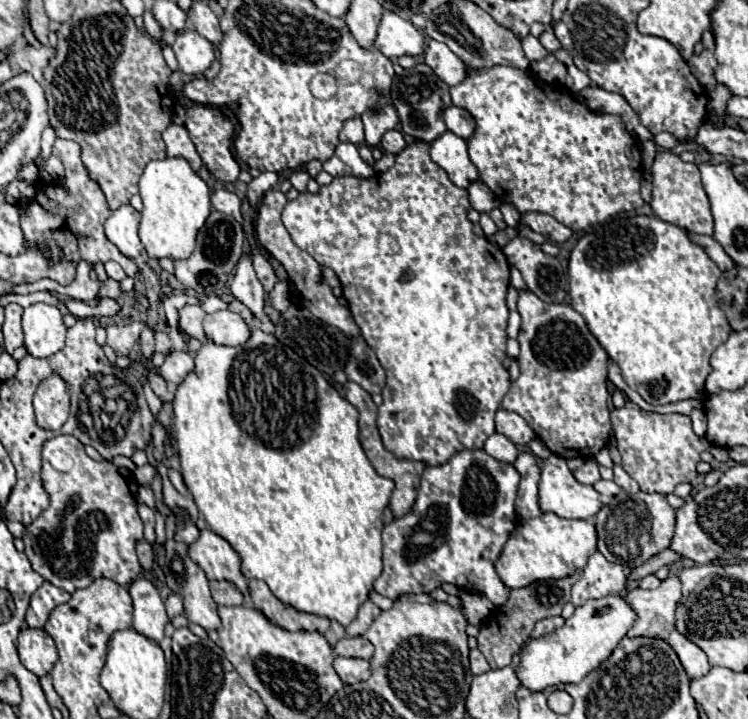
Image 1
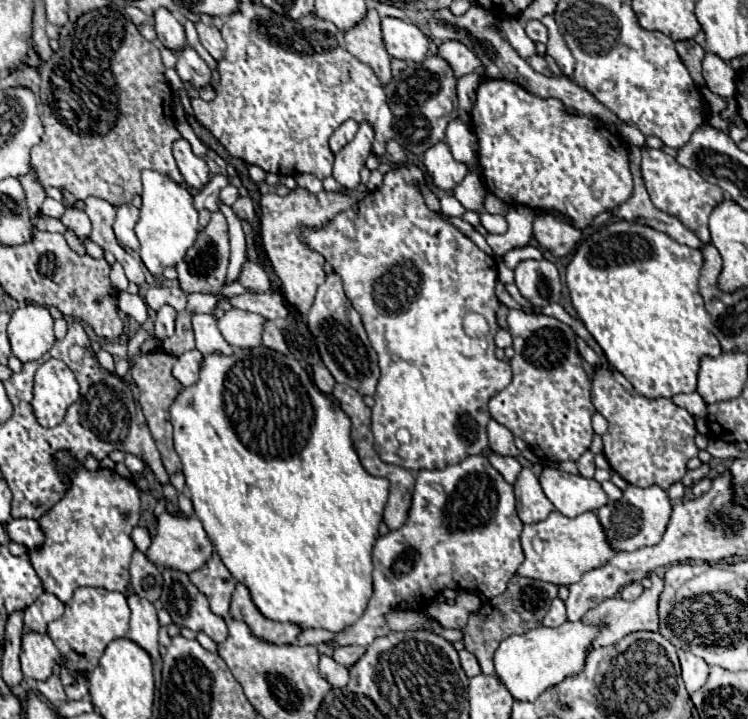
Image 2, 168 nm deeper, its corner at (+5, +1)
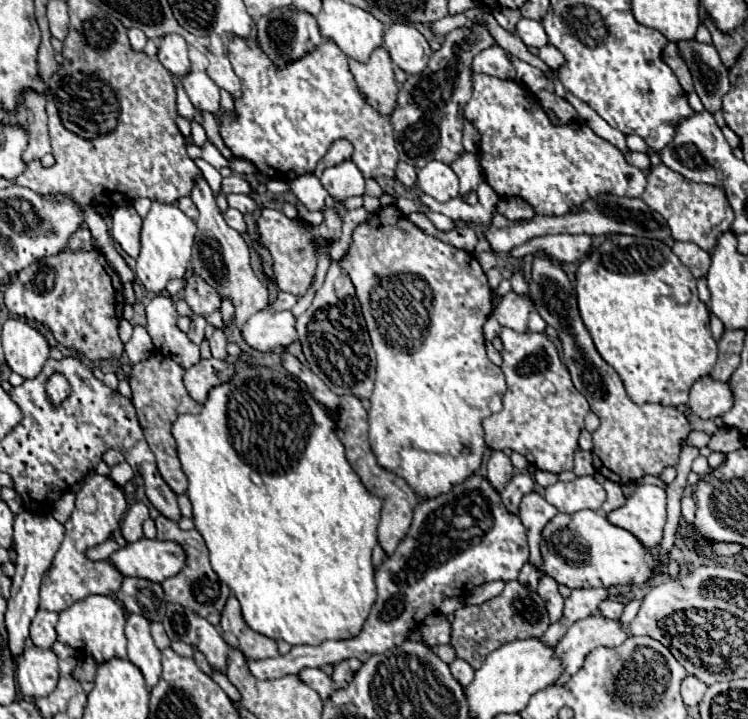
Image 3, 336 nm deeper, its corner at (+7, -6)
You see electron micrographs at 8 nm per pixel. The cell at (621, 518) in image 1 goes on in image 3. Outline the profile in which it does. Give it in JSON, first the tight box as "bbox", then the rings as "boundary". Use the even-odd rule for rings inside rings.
{"bbox":[607,483,665,547],"boundary":[[[639,483],[627,503],[607,515],[607,519],[631,531],[645,547],[655,547],[663,537],[665,513],[665,489],[657,485]]]}

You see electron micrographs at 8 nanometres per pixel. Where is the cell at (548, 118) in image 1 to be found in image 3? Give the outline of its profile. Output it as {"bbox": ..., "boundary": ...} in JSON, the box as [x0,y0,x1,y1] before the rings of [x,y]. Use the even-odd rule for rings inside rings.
{"bbox":[465,75,647,215],"boundary":[[[473,75],[473,97],[465,105],[465,119],[479,131],[479,163],[485,173],[485,181],[495,189],[499,197],[519,195],[523,197],[539,215],[565,215],[571,207],[579,207],[583,201],[593,199],[601,193],[641,197],[647,179],[641,169],[629,165],[623,153],[609,141],[595,135],[585,123],[553,125],[539,107],[539,101],[527,87],[517,85],[517,81],[497,79],[491,75]]]}

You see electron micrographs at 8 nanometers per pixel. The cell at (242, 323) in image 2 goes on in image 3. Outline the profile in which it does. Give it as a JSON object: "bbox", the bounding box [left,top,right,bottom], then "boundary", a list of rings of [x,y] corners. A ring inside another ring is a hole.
{"bbox":[243,311,297,351],"boundary":[[[259,311],[247,321],[243,339],[259,351],[287,347],[289,343],[297,341],[295,317],[291,311]]]}

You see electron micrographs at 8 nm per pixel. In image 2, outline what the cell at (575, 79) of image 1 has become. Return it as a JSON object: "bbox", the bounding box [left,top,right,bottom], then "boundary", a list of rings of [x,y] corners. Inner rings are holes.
{"bbox":[541,14,575,78],"boundary":[[[549,14],[549,16],[543,16],[543,18],[541,18],[541,22],[543,22],[543,24],[547,26],[547,30],[549,30],[547,54],[555,58],[555,62],[557,62],[557,66],[559,66],[559,70],[561,70],[561,74],[563,74],[563,76],[567,76],[567,78],[573,78],[575,60],[573,60],[573,56],[571,56],[569,48],[565,46],[565,42],[563,42],[563,36],[561,36],[561,34],[559,34],[559,30],[557,30],[555,18]]]}

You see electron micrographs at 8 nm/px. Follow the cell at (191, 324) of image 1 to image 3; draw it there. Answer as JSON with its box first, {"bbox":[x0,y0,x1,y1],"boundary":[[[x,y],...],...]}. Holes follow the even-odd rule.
{"bbox":[211,329,229,359],"boundary":[[[215,329],[213,331],[213,337],[211,337],[211,353],[215,359],[227,359],[229,353],[227,353],[227,335],[223,329]]]}

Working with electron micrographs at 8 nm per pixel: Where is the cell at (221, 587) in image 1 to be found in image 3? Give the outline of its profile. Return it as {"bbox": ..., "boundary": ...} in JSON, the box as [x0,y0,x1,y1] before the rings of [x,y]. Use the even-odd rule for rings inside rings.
{"bbox":[155,515,229,625],"boundary":[[[159,515],[155,519],[155,525],[157,525],[157,541],[175,541],[183,547],[183,551],[187,551],[187,561],[185,561],[185,567],[183,571],[179,571],[179,575],[173,575],[169,579],[165,579],[161,583],[163,591],[165,591],[165,599],[169,603],[179,603],[191,611],[195,611],[199,617],[207,619],[211,625],[219,625],[219,617],[221,617],[221,611],[223,611],[223,605],[229,597],[229,587],[225,583],[221,583],[215,575],[215,571],[211,569],[209,565],[209,551],[207,551],[207,545],[201,537],[199,531],[183,531],[179,529],[177,523],[173,523],[171,519]]]}

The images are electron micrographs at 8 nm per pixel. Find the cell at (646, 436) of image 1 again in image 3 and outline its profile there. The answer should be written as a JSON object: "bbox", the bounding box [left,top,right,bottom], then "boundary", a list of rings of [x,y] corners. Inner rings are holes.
{"bbox":[529,251,691,485],"boundary":[[[537,251],[531,263],[531,281],[529,293],[535,311],[543,321],[557,331],[557,337],[563,345],[563,359],[571,373],[575,389],[589,401],[591,411],[601,419],[601,425],[593,431],[593,467],[605,479],[611,479],[619,485],[639,481],[645,475],[659,475],[663,467],[679,463],[679,441],[685,439],[691,431],[687,417],[675,409],[659,403],[635,405],[625,393],[623,381],[617,371],[603,361],[597,353],[589,331],[585,329],[579,309],[577,295],[571,279],[545,251]]]}

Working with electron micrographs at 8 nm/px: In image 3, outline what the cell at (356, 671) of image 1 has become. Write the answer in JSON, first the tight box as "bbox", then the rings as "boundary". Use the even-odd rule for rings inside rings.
{"bbox":[299,667,333,699],"boundary":[[[307,667],[307,669],[299,671],[299,679],[303,683],[307,683],[313,691],[317,691],[321,699],[327,699],[333,693],[333,681],[331,681],[331,677],[327,677],[321,669],[309,669]]]}

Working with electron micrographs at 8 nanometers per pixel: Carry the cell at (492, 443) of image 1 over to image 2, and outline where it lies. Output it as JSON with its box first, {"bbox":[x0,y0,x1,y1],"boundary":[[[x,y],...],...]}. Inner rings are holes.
{"bbox":[487,452,521,484],"boundary":[[[489,452],[487,458],[489,458],[489,462],[493,464],[493,468],[499,470],[501,476],[503,476],[509,484],[515,482],[517,474],[521,472],[521,464],[519,464],[513,456],[497,456],[495,452]]]}

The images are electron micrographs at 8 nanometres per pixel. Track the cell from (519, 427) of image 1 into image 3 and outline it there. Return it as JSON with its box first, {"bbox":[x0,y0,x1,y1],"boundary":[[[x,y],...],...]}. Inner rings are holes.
{"bbox":[487,451,515,491],"boundary":[[[491,451],[489,463],[487,463],[487,479],[497,491],[503,491],[503,487],[507,487],[513,473],[515,469],[511,465],[511,459],[503,451]]]}

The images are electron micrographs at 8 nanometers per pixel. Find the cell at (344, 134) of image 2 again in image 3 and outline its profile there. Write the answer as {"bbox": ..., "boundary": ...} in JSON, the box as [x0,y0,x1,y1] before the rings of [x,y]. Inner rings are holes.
{"bbox":[315,139,353,175],"boundary":[[[345,139],[335,141],[335,143],[331,145],[331,149],[327,151],[327,155],[321,159],[321,163],[317,165],[315,175],[321,175],[321,171],[323,171],[323,169],[333,167],[333,165],[339,165],[339,163],[343,163],[343,161],[351,159],[351,153],[353,153],[353,147],[351,147],[351,143],[349,143],[349,141],[345,141]]]}

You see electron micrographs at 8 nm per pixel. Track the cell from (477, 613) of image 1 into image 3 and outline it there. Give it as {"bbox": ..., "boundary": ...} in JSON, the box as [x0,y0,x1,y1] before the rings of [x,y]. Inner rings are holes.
{"bbox":[421,613,451,647],"boundary":[[[433,613],[429,615],[423,625],[421,625],[421,641],[429,647],[437,647],[443,643],[449,643],[449,635],[451,635],[451,623],[441,615],[441,613]]]}

